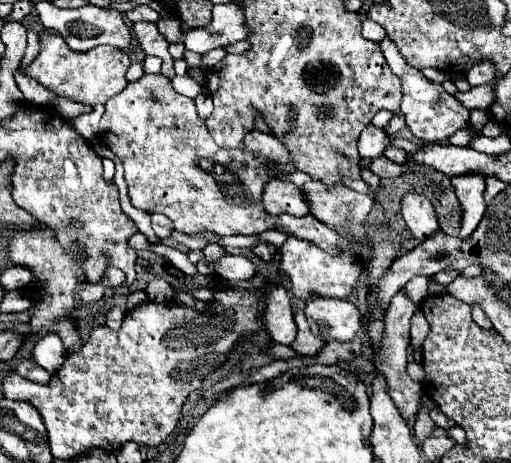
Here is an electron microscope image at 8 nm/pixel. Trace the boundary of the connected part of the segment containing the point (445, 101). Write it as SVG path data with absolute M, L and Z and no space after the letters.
M384 38L380 42L380 48L382 48L382 54L390 66L390 70L402 80L402 114L406 118L406 124L410 128L410 132L420 138L422 142L440 142L442 138L450 138L456 130L468 126L468 108L462 106L462 102L458 102L452 94L448 94L442 84L436 84L436 82L430 82L420 70L412 68L404 58L402 54L396 50L394 42L390 42L390 38Z

